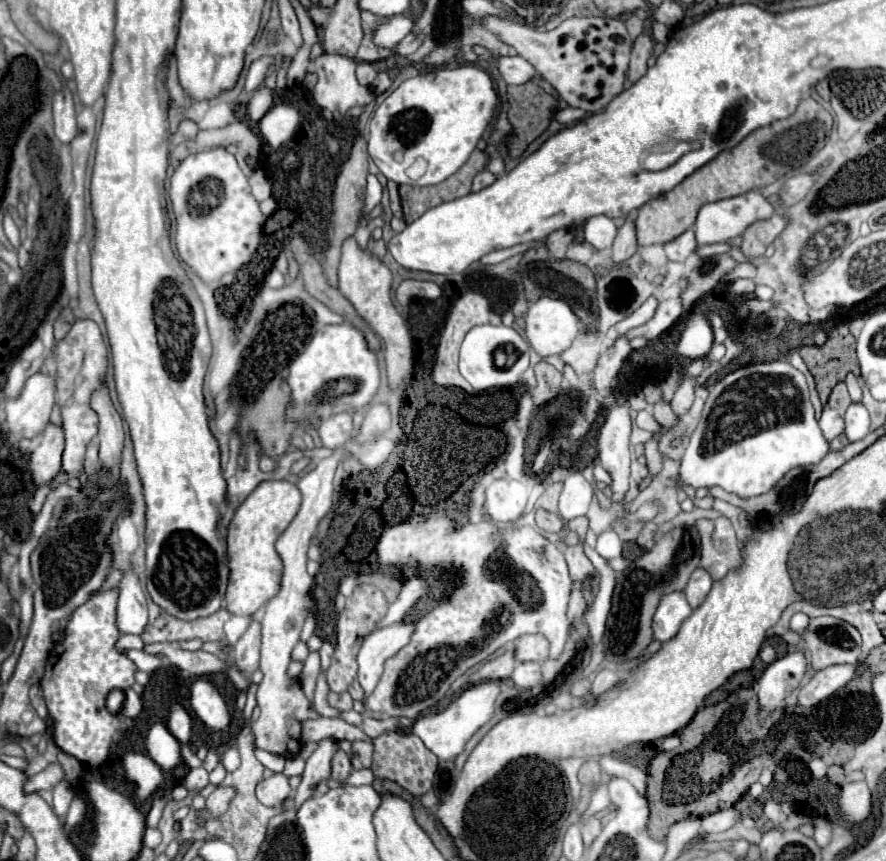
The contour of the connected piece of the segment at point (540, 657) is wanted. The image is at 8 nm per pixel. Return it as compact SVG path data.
M522 635L514 647L516 661L544 661L550 651L550 643L544 635Z

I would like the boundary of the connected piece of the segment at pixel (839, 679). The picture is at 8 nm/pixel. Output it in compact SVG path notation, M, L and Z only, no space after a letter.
M842 663L842 665L830 665L822 671L818 671L798 693L798 705L800 707L812 707L836 693L838 689L846 687L850 679L854 677L856 667Z

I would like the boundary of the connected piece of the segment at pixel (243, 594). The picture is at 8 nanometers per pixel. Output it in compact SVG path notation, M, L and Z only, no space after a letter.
M262 481L236 509L226 535L228 555L228 589L226 609L232 615L254 615L268 599L278 591L278 579L282 577L282 561L276 553L276 539L290 525L302 503L300 491L290 481Z

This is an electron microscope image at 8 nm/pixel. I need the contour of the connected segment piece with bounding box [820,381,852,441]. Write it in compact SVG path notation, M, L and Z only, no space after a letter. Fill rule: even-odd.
M844 381L836 383L836 387L832 389L832 393L822 409L822 415L820 415L820 427L826 435L826 439L832 441L836 435L840 435L844 431L844 413L850 403L852 401L850 401L848 389L846 389L846 383Z

